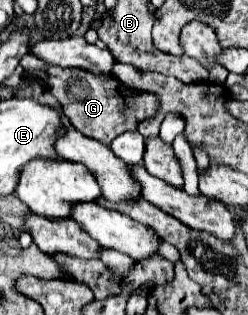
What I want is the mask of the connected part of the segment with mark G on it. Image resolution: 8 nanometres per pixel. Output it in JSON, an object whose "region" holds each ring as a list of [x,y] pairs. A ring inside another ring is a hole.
{"region":[[[61,68],[47,70],[49,92],[61,102],[63,112],[71,124],[85,136],[99,140],[101,144],[111,144],[119,134],[127,130],[137,130],[139,122],[153,118],[161,104],[153,92],[133,92],[113,74],[93,74],[81,68]]]}

